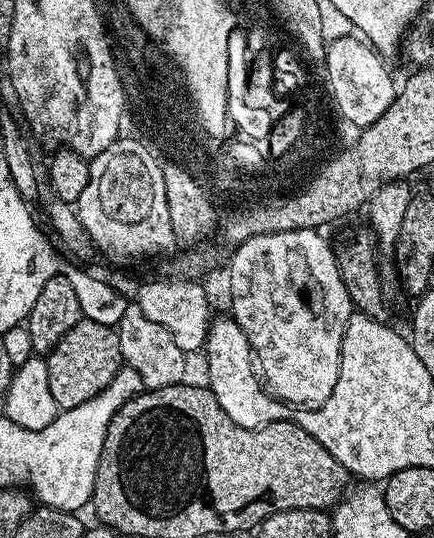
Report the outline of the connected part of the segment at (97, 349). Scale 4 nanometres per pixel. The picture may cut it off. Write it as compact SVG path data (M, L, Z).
M87 318L73 324L73 328L69 328L69 332L65 332L65 336L61 336L61 340L52 348L51 353L46 355L46 359L49 368L49 390L53 392L53 400L59 405L60 411L77 408L77 404L93 400L97 392L109 388L109 382L113 380L113 376L117 376L119 367L124 365L118 329L114 326L97 324L96 321Z

